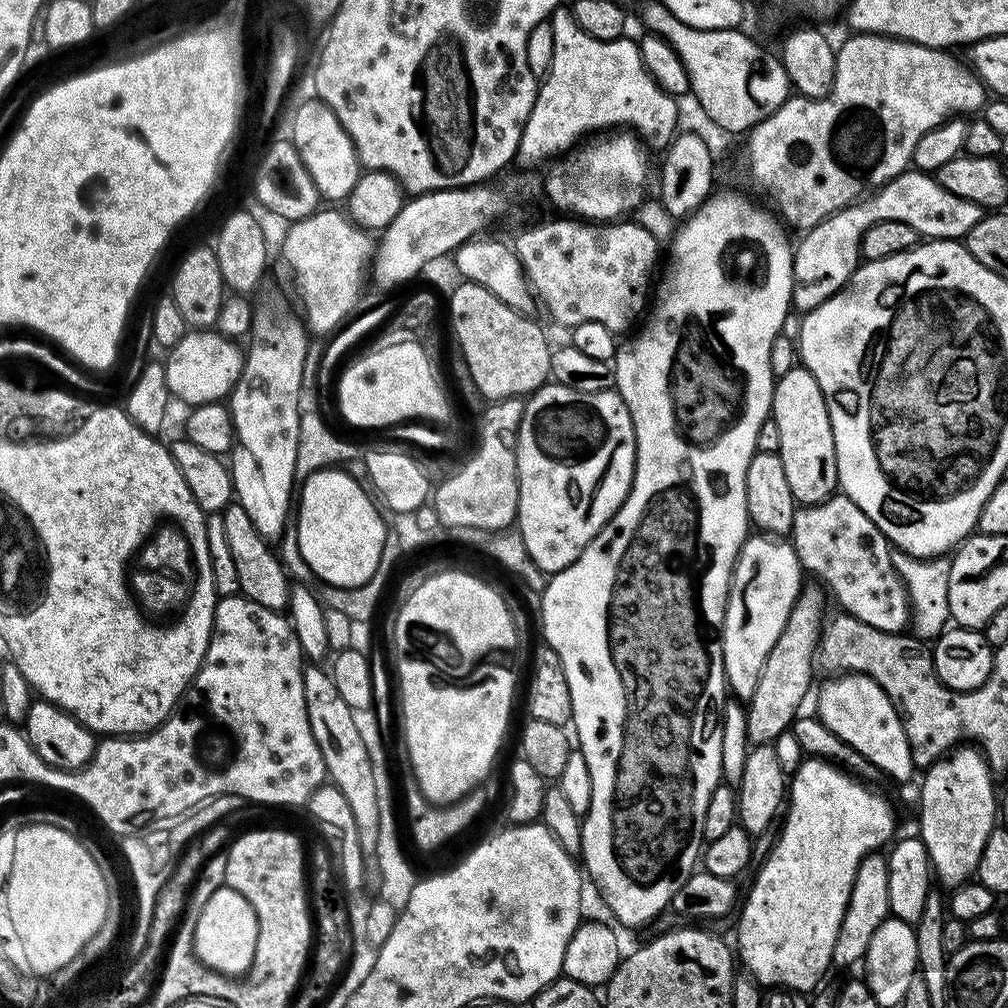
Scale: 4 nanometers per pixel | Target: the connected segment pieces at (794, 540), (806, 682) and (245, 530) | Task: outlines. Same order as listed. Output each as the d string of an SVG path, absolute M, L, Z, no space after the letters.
M833 494L821 504L797 507L790 533L790 543L805 573L813 572L815 579L841 604L843 611L858 622L883 632L900 634L910 624L910 605L904 581L892 564L893 549L873 520L850 497Z
M811 583L801 587L790 610L790 618L786 618L786 626L762 666L758 690L754 690L752 699L747 701L748 738L753 745L774 742L783 732L789 731L798 716L796 707L808 696L808 687L812 684L812 659L817 659L818 645L826 623L825 589L819 583Z
M239 502L226 505L222 515L226 526L226 542L230 542L230 554L234 554L234 566L238 569L240 592L247 600L258 602L258 606L283 613L289 607L290 576L286 568L280 565L279 558L272 553L273 545L264 540L258 530L254 530L250 514L246 514Z

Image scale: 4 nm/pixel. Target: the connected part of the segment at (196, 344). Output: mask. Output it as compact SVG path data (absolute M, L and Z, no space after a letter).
M216 330L185 331L183 338L167 353L168 360L164 364L169 393L173 397L181 396L188 406L223 401L244 369L244 356L236 344L235 339L221 336Z

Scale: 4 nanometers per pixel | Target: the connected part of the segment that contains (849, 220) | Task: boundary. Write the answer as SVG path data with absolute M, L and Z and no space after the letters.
M909 170L895 176L883 188L838 210L801 235L804 237L801 238L800 245L795 245L792 258L792 308L800 314L812 312L833 294L841 292L862 263L860 243L866 230L878 222L897 220L906 222L924 238L960 240L967 237L969 230L985 214L985 209L980 205L966 198L958 198L958 194L950 194L950 190L936 181L935 175Z

